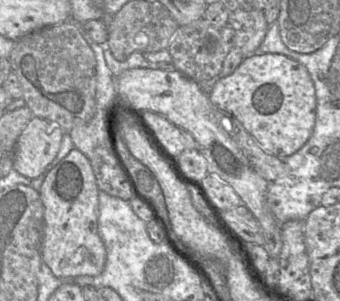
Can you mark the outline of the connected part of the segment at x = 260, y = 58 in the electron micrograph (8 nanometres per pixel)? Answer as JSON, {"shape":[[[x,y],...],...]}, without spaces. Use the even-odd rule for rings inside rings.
{"shape":[[[256,52],[244,58],[229,76],[218,77],[208,89],[211,103],[230,113],[267,153],[286,159],[310,138],[315,121],[317,99],[307,68],[277,53]]]}

